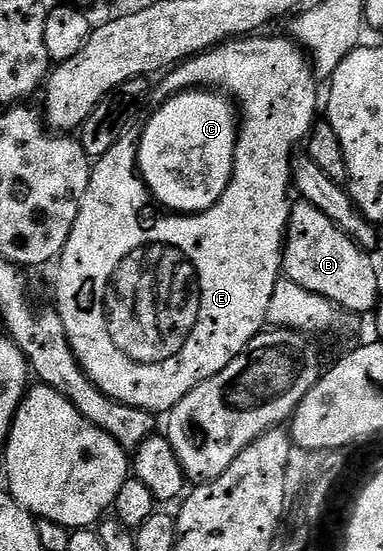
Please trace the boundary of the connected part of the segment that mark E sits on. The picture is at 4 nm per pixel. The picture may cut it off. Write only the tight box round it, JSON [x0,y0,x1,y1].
[54,35,322,415]

